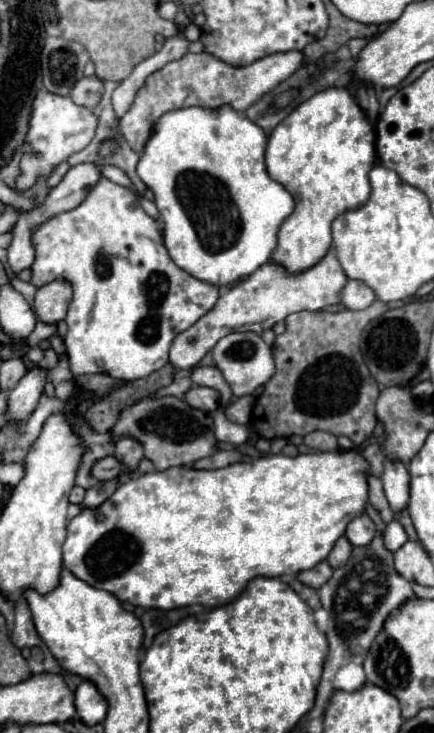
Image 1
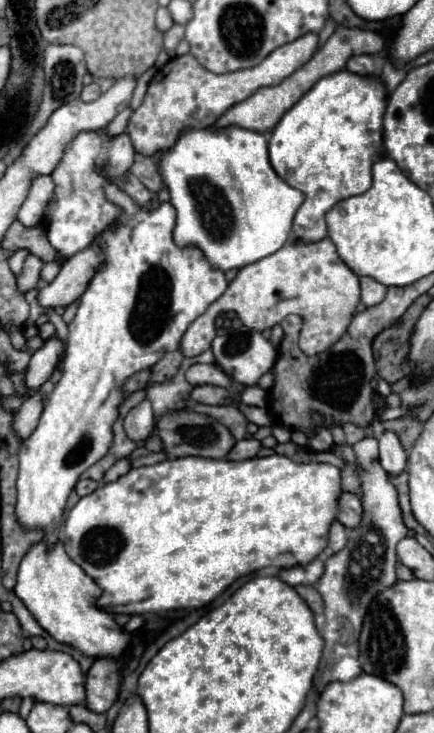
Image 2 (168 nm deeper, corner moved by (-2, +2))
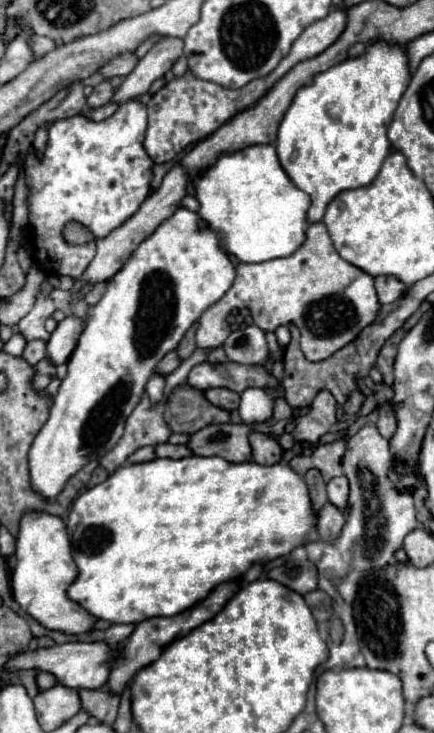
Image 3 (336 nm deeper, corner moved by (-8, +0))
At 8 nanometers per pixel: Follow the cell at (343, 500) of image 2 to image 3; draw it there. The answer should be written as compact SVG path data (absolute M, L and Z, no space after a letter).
M338 477L338 479L332 479L328 485L328 501L332 505L336 505L342 513L348 513L348 507L350 507L350 501L348 501L348 495L350 495L350 487L348 487L348 479L346 477Z

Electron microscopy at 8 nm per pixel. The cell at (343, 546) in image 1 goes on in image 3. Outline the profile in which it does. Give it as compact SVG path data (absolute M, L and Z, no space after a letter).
M326 503L326 505L320 509L320 517L318 517L318 525L316 525L318 537L320 537L322 541L332 541L332 539L336 539L336 537L342 533L344 523L346 523L346 517L344 517L332 503Z

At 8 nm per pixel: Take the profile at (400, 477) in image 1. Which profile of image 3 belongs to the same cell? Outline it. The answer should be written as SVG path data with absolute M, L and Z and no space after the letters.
M380 405L380 413L378 413L376 427L378 427L380 435L386 441L390 441L394 437L394 433L396 433L396 417L394 417L394 413L386 405Z

